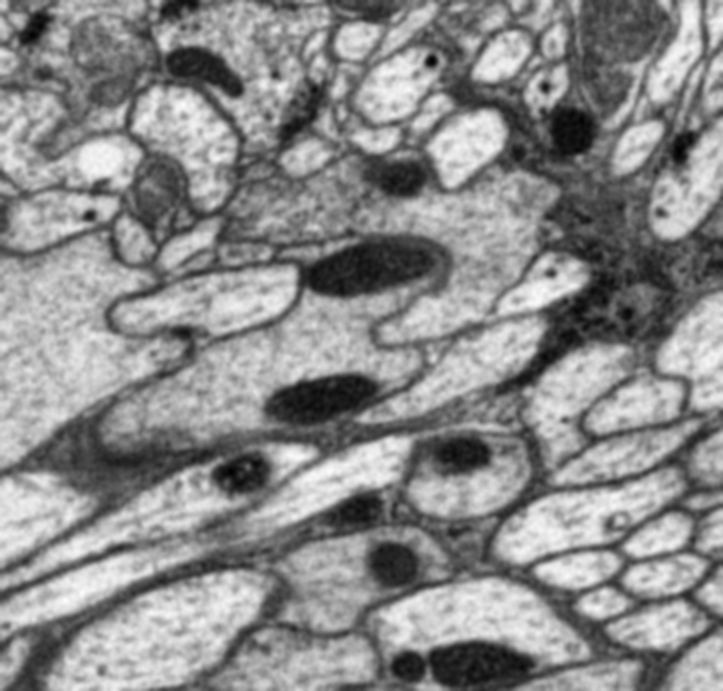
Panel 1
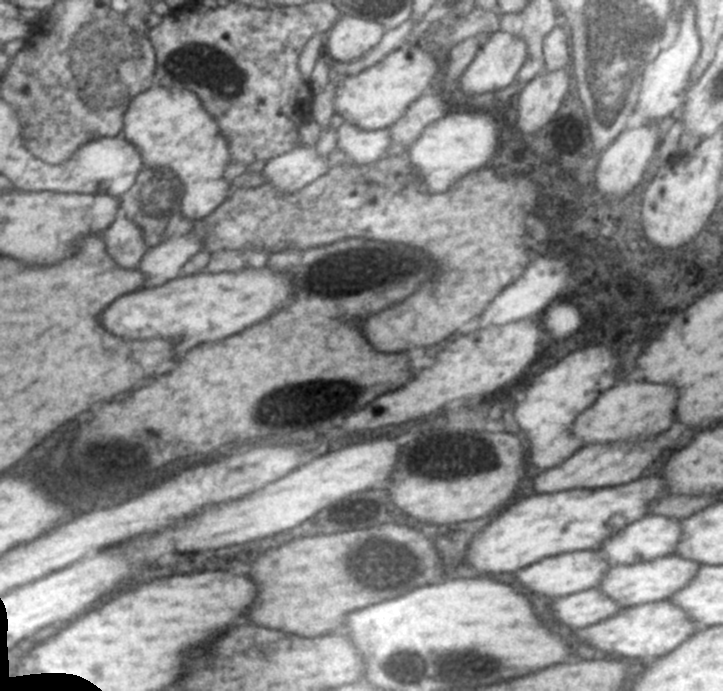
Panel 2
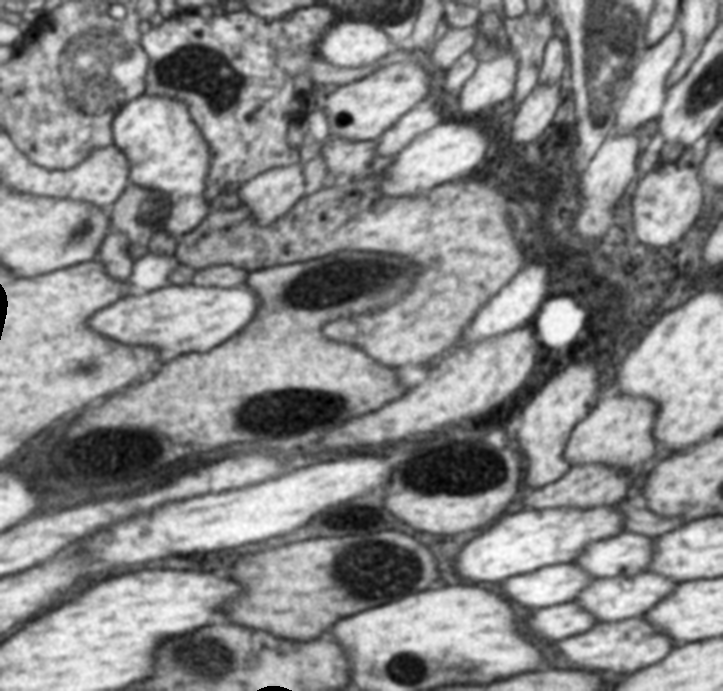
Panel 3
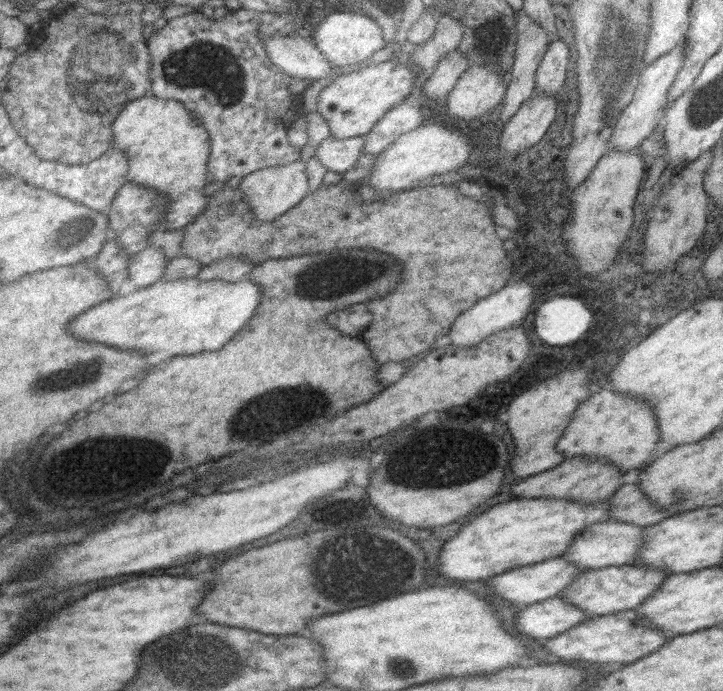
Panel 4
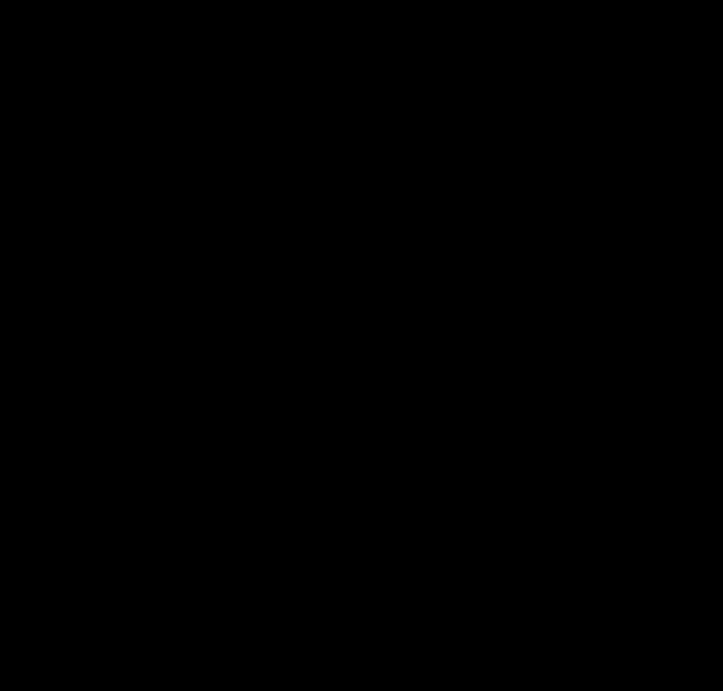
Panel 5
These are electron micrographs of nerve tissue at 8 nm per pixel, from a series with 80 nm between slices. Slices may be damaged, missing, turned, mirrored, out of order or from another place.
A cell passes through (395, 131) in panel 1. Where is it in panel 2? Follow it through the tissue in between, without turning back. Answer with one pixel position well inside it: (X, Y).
(360, 147)

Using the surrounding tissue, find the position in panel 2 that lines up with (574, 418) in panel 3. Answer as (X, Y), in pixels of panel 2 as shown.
(576, 405)

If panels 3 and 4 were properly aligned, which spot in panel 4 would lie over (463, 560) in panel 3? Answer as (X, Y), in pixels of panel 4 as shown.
(460, 554)

